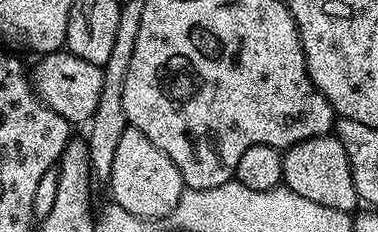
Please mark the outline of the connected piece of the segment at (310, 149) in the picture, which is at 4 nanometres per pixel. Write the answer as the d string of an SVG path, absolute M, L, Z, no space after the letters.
M329 132L302 140L298 144L287 147L281 160L281 176L283 185L290 192L298 192L305 200L314 200L314 204L322 204L325 208L355 211L358 206L354 176L350 176L350 160L346 157L346 148L336 139L335 133Z

